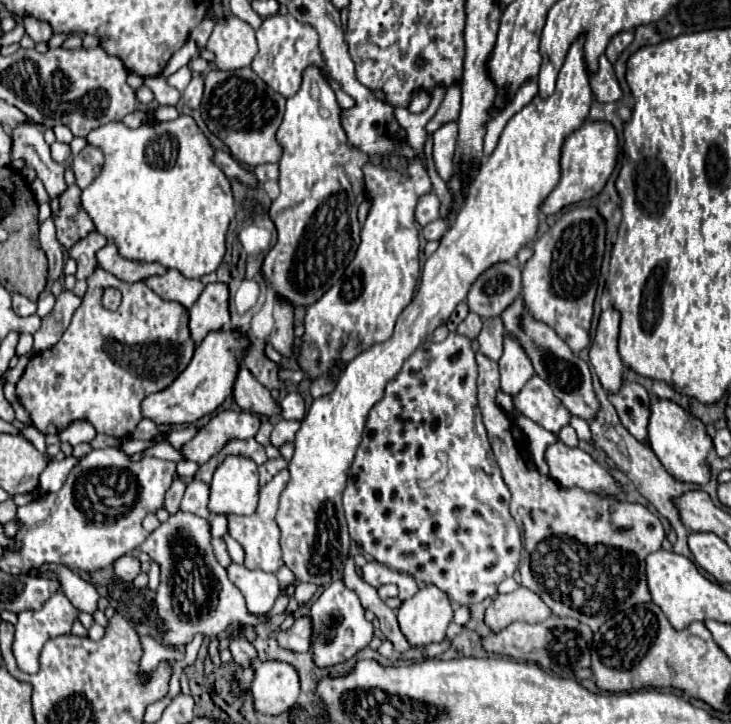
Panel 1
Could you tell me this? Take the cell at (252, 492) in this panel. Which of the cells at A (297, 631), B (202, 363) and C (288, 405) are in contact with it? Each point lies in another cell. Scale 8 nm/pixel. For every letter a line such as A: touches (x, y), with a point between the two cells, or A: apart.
A: apart
B: apart
C: apart

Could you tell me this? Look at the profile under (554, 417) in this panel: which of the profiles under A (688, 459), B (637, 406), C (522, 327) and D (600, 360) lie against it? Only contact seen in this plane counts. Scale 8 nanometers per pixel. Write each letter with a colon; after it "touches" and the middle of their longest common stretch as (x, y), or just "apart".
A: apart
B: apart
C: touches (553, 393)
D: apart

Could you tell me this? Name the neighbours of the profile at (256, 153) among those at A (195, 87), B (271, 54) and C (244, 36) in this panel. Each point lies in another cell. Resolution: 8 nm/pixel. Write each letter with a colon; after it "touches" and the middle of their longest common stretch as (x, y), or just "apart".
A: touches (203, 91)
B: touches (265, 83)
C: touches (230, 70)

